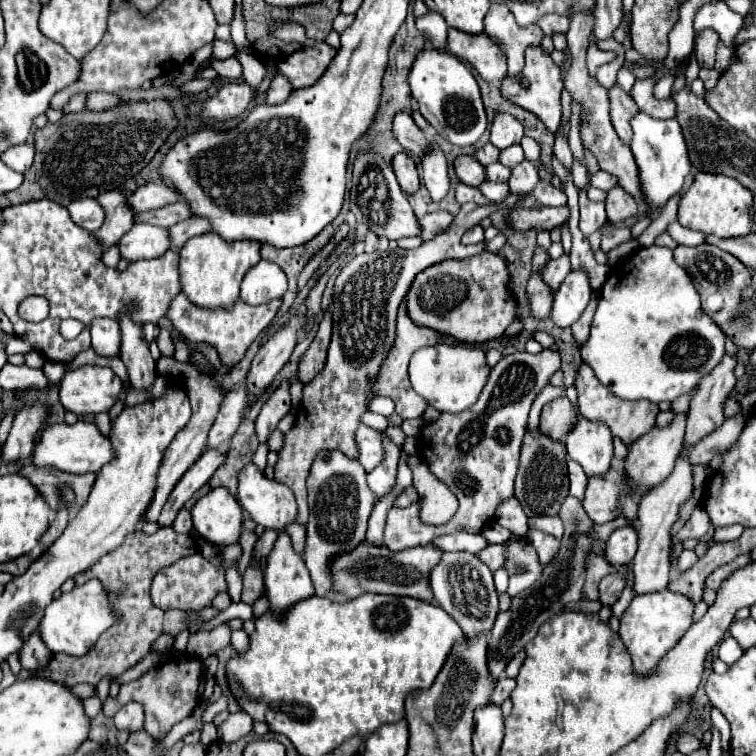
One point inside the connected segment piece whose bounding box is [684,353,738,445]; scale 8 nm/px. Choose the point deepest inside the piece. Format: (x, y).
(705, 414)

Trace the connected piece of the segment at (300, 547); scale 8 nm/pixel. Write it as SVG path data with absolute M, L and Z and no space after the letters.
M292 523L286 527L286 533L292 537L292 545L296 547L296 551L304 553L304 541L306 541L306 525L298 525Z

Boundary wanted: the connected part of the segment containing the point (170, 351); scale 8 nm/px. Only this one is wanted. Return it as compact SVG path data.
M160 328L160 337L158 337L158 347L160 347L160 353L164 357L172 357L174 355L174 345L170 337L170 331L166 328Z

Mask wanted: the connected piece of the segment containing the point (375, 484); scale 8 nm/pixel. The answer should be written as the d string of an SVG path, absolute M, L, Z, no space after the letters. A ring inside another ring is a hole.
M382 431L382 445L384 445L384 459L374 471L368 473L368 487L376 493L376 497L384 497L392 489L400 459L400 447L394 445L384 431Z

